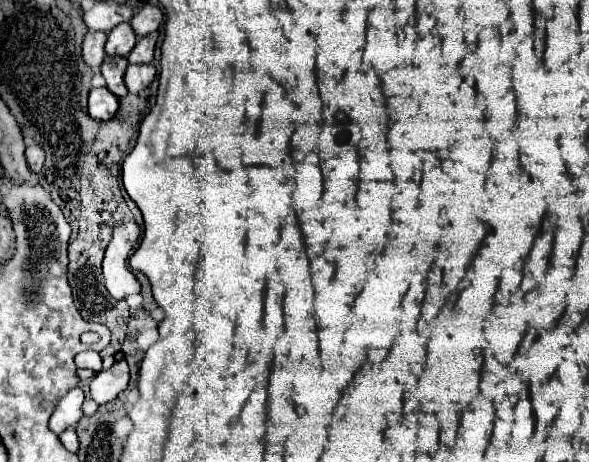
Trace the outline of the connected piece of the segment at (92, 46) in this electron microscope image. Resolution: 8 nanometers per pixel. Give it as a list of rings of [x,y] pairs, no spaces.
[[[90,31],[86,33],[84,37],[84,43],[82,43],[82,59],[84,63],[94,71],[98,73],[100,71],[100,65],[106,57],[104,53],[104,43],[106,43],[106,35],[98,33],[98,31]]]

